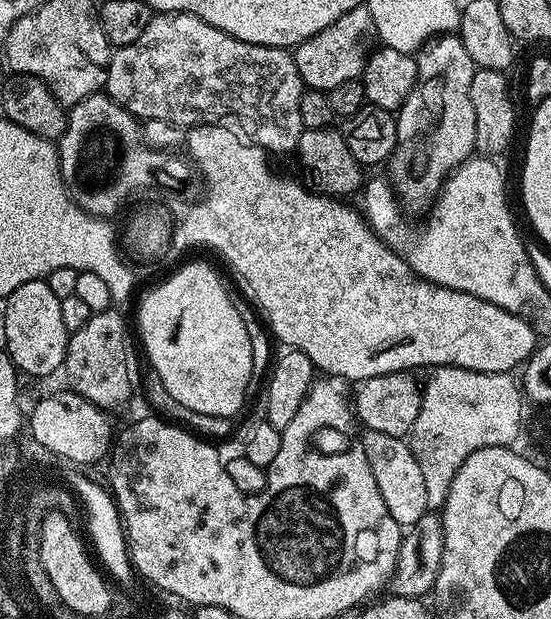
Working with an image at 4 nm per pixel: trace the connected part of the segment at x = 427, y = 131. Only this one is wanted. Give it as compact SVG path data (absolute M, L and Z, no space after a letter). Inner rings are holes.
M443 35L427 41L416 54L418 78L414 90L408 99L397 110L398 126L396 127L396 147L388 162L388 180L394 189L395 198L407 214L422 213L433 206L446 180L458 166L470 160L475 152L476 111L472 111L472 75L476 66L464 51L464 43L457 35Z

